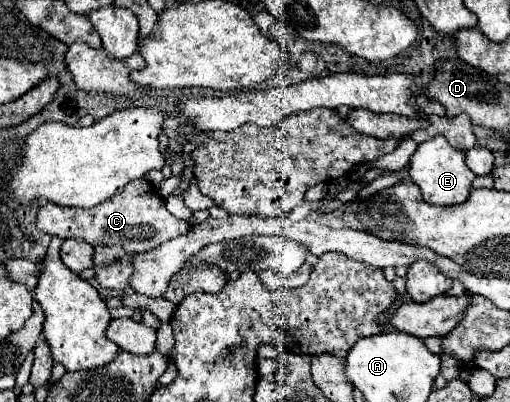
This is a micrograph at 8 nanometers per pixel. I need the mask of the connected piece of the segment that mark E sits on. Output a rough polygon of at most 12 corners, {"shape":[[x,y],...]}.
{"shape":[[445,136],[415,150],[409,176],[425,202],[469,198],[475,174]]}

